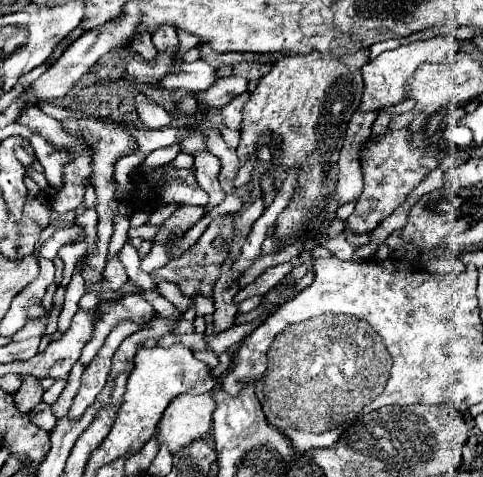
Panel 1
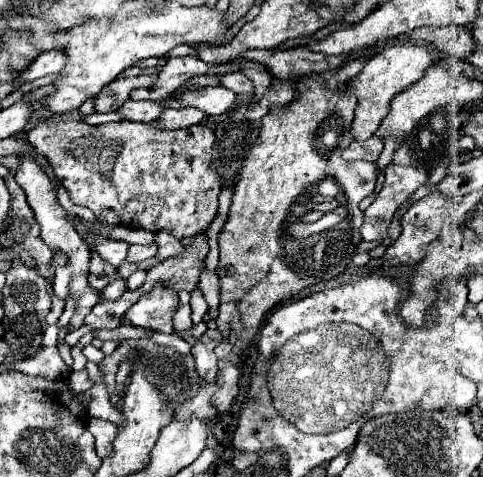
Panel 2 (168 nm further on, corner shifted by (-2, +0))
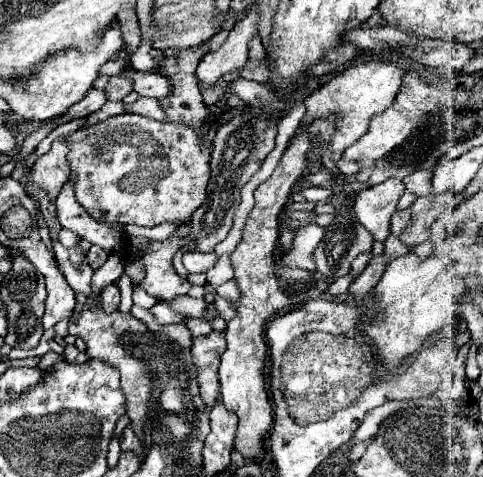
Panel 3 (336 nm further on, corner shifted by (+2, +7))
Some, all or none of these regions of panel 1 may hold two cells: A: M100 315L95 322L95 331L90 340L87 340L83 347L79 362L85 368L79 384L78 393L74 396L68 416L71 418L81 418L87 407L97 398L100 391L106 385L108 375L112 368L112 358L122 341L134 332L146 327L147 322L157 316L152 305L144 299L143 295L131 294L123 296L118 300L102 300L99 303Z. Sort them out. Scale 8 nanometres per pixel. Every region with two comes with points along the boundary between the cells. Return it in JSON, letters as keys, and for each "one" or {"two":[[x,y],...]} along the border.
{"A":{"two":[[146,322],[130,320],[119,322],[105,337],[87,368]]}}

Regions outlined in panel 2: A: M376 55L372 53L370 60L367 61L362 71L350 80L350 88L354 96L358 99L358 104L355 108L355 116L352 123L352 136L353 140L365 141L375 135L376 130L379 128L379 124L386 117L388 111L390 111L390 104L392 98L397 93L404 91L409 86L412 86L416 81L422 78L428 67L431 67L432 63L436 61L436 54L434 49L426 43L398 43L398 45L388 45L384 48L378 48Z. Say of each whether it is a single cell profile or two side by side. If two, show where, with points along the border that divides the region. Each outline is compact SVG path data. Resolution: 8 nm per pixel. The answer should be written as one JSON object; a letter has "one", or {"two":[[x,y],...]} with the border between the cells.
{"A":"one"}

